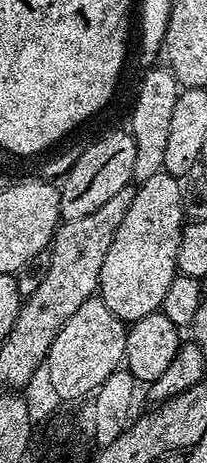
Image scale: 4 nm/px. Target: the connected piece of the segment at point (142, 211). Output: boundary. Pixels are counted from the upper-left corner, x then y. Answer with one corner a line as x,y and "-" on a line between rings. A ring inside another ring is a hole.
165,171
152,175
152,179
141,182
134,189
132,207
128,207
128,215
124,215
124,223
120,223
111,246
104,255
97,292
102,302
124,323
139,321
144,319
144,315
152,315
162,308
164,294
168,292
168,283
172,283
172,279
176,276
174,260
178,254
178,244
184,224
182,192
183,182

